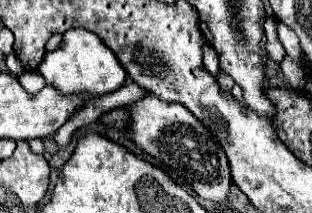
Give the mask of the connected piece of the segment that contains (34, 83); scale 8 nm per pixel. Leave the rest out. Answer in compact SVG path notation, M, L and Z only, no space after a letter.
M35 70L21 74L21 76L19 76L19 82L21 82L23 90L25 90L25 92L29 92L29 94L37 94L37 92L45 86L45 80L43 80L43 78L41 78L41 74L39 74L39 72L35 72Z

